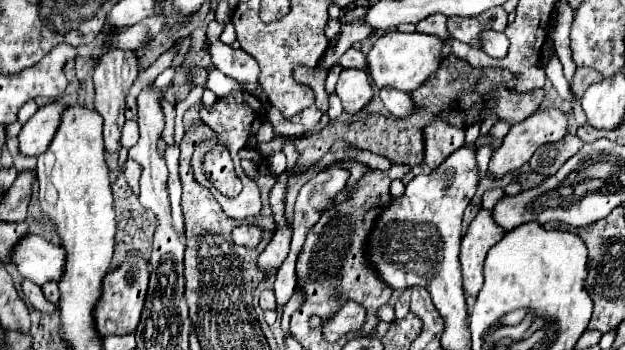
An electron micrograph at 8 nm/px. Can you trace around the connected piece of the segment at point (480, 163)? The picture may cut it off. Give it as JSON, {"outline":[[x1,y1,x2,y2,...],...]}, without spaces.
{"outline":[[487,144,478,148,476,152,479,181,487,176,488,164,494,150,495,147,492,144]]}

